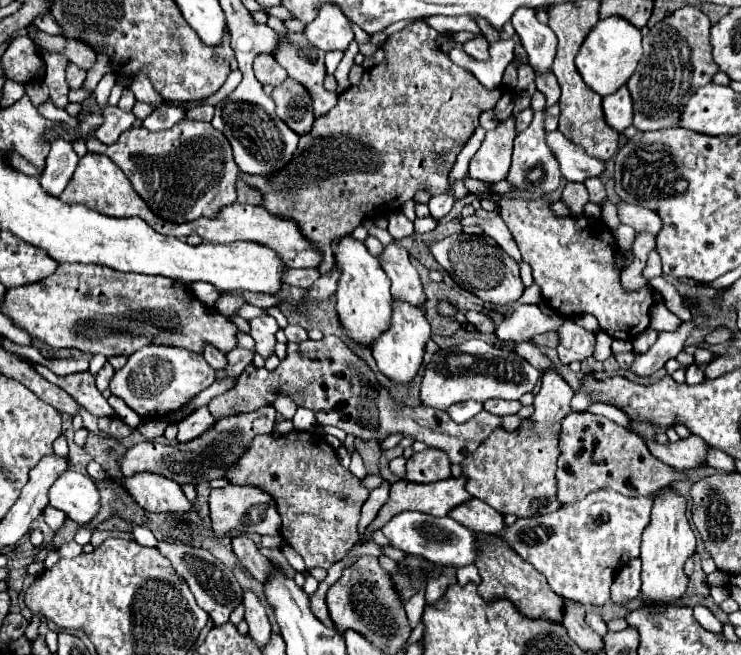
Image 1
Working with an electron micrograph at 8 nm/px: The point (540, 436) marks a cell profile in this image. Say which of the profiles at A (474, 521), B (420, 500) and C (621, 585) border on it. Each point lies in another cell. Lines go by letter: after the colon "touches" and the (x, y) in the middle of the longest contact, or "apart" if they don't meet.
A: touches (488, 504)
B: touches (466, 485)
C: apart

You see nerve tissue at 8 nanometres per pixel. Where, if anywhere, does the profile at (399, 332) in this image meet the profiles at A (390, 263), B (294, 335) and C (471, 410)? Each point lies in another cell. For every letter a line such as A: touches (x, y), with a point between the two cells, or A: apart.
A: touches (409, 301)
B: apart
C: apart

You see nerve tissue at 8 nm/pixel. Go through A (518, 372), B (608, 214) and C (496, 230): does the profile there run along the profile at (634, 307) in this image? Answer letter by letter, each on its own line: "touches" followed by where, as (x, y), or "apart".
A: apart
B: touches (606, 224)
C: touches (512, 237)

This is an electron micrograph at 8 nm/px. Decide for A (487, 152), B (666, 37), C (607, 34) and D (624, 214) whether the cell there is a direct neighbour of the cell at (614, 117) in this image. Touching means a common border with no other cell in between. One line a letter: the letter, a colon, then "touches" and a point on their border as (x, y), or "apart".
A: apart
B: touches (631, 101)
C: touches (615, 90)
D: apart

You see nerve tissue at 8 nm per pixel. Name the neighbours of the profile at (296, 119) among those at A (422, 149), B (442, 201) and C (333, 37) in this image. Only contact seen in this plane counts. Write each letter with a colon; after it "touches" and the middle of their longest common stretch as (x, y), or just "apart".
A: touches (309, 130)
B: apart
C: apart

